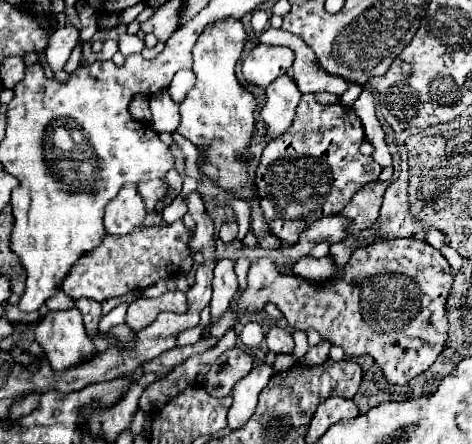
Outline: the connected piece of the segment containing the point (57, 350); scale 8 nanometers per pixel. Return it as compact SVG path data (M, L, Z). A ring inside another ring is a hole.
M78 308L48 312L36 328L36 342L50 360L52 370L66 370L90 358L96 352L92 338L86 334Z

